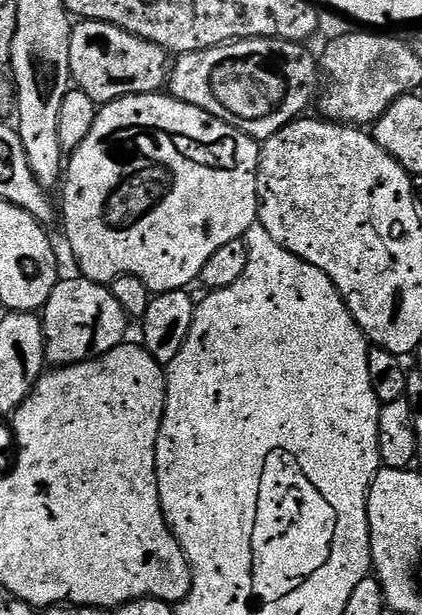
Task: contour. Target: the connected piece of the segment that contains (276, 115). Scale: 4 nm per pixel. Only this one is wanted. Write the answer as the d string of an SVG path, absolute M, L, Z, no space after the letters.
M241 38L239 42L182 54L175 59L176 67L168 78L166 90L171 97L194 104L194 108L202 108L202 112L210 112L210 116L238 128L238 132L267 140L301 117L311 102L313 105L317 101L322 86L322 66L317 55L315 58L308 48L281 38Z

